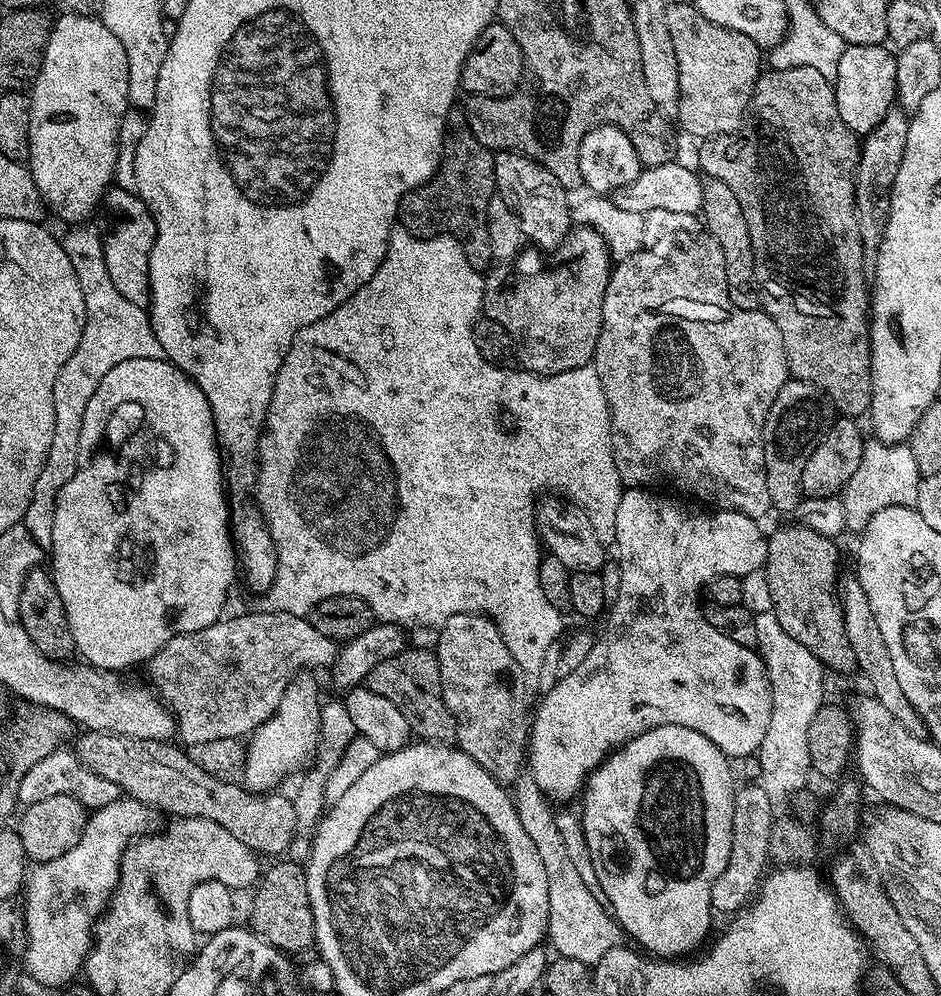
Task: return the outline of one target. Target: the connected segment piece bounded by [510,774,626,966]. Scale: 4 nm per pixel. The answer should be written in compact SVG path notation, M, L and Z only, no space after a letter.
M521 774L515 780L510 795L518 810L518 822L522 822L530 842L538 846L542 867L546 869L546 886L550 894L547 943L552 943L551 951L556 951L557 957L574 958L574 962L595 966L613 946L625 943L626 933L616 923L616 918L606 907L605 901L592 892L586 882L582 882L582 874L578 874L574 861L566 855L566 846L562 843L562 834L558 830L554 811L552 812L553 805L538 782L534 782L531 774Z

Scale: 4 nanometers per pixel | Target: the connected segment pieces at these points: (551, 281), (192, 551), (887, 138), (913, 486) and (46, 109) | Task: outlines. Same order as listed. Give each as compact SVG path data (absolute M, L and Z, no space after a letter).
M587 226L573 227L555 256L553 264L548 264L537 272L528 272L525 276L518 277L513 284L508 276L489 275L484 282L483 315L508 331L515 359L520 359L519 367L542 376L553 376L593 363L602 326L602 298L606 298L610 271L610 253L606 242L593 228Z
M130 358L126 362L118 362L118 366L114 366L114 370L106 374L106 378L102 378L102 383L98 390L94 390L94 395L86 406L86 414L82 418L78 470L74 478L70 478L66 486L62 486L56 499L54 542L50 549L50 575L58 590L58 598L62 598L70 634L74 634L76 652L84 655L81 657L92 667L104 672L123 673L123 668L143 665L158 650L162 650L162 646L166 646L170 638L202 630L225 615L224 603L228 600L228 591L236 576L238 580L238 553L226 508L224 512L224 496L226 497L226 488L222 483L222 453L220 445L216 443L212 407L210 402L206 402L206 394L198 390L196 381L178 370L167 358Z
M893 106L882 122L863 137L860 145L860 160L856 164L856 218L860 237L868 250L879 248L884 237L894 178L898 178L898 166L902 166L902 154L906 150L909 119L909 113L903 108Z
M872 438L862 450L862 462L858 462L858 470L846 482L839 498L846 508L846 529L849 533L859 534L866 530L870 518L878 514L878 510L886 510L886 506L913 507L918 498L921 482L918 462L914 462L914 454L907 442L903 444L884 444Z
M68 12L56 16L50 38L46 42L44 61L30 88L32 117L30 118L30 154L26 167L32 173L40 191L40 199L56 216L72 226L79 225L92 211L101 207L104 193L114 184L118 126L124 113L129 111L128 63L122 42L106 30L94 16L80 16Z

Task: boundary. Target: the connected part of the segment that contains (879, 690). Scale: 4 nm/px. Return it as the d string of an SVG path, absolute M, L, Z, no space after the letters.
M855 574L841 575L838 580L838 595L844 625L846 626L846 638L854 649L854 658L859 675L864 675L864 680L869 684L871 695L882 702L894 714L898 720L910 732L911 735L920 736L925 731L924 721L914 710L914 706L902 694L902 686L898 683L898 676L894 674L894 664L890 662L890 650L886 650L886 642L882 639L882 630L878 630L878 621L874 618L874 610L870 610L870 602L866 602L866 590L858 582Z

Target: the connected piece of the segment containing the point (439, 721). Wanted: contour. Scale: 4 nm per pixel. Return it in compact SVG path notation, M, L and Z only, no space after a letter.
M405 647L403 652L394 654L394 658L378 662L378 666L370 670L366 686L374 690L374 694L382 694L382 698L394 702L394 706L398 706L398 710L406 714L406 722L421 741L430 744L456 744L456 719L454 714L450 714L442 698L435 651Z

